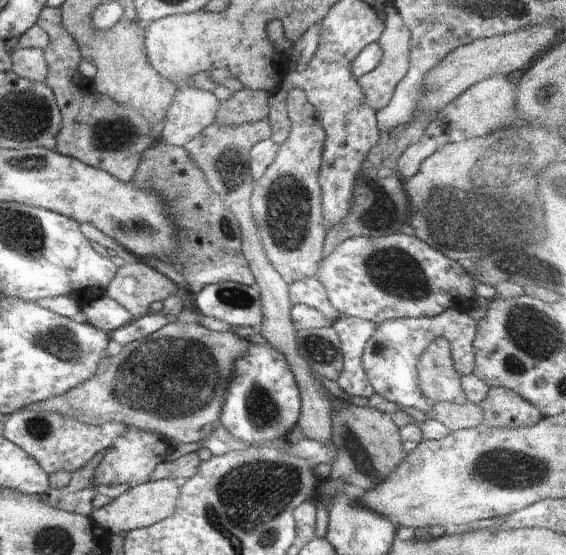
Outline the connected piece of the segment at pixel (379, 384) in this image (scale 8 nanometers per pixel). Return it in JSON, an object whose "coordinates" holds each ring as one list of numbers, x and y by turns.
{"coordinates":[[448,309,433,317,389,319,377,325,376,332,367,340,362,353,362,366,375,393,402,407,411,408,414,415,426,417,434,406,431,398,428,398,420,388,418,380,417,364,421,354,439,338,443,338,450,345,452,360,457,372,461,375,469,375,474,370,474,347,472,343,477,336,478,323,466,314,466,310]]}

